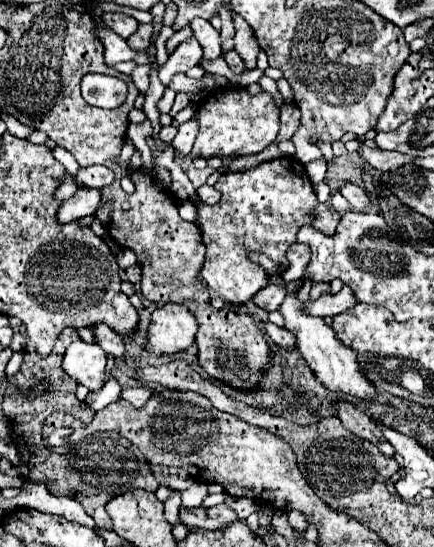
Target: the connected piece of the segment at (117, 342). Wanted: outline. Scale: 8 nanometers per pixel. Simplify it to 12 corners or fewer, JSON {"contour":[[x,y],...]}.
{"contour":[[107,324],[93,326],[97,344],[123,358],[125,344]]}

